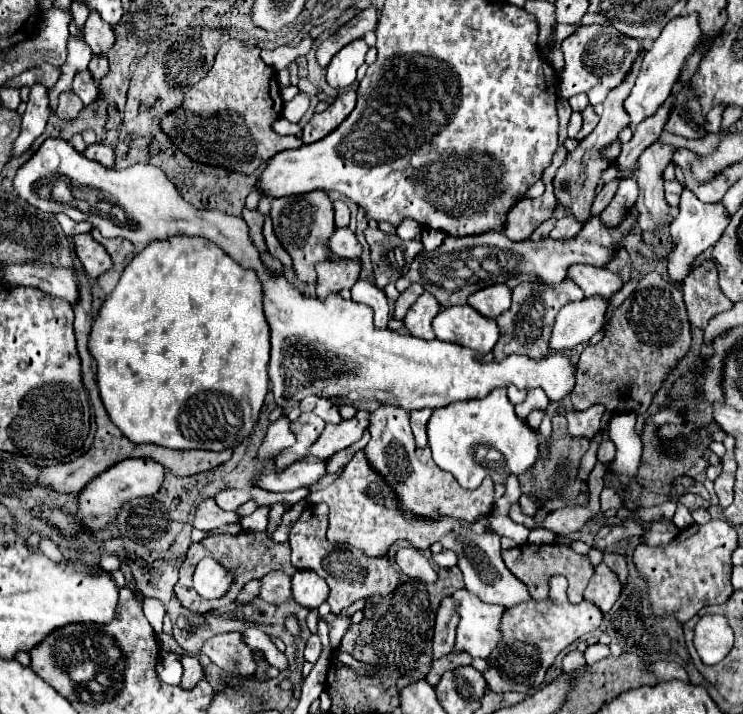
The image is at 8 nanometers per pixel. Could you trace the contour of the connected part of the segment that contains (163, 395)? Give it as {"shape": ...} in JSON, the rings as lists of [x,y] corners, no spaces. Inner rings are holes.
{"shape":[[[173,235],[171,239],[151,241],[141,253],[137,253],[125,267],[117,287],[101,305],[101,311],[93,323],[89,349],[97,363],[97,381],[99,393],[105,403],[105,409],[111,421],[121,429],[121,433],[135,443],[155,443],[169,449],[207,449],[207,451],[225,451],[237,447],[243,439],[253,433],[257,423],[257,413],[265,403],[269,393],[269,351],[271,351],[271,329],[267,315],[263,313],[263,285],[253,269],[245,269],[235,259],[231,259],[223,249],[205,237]]]}

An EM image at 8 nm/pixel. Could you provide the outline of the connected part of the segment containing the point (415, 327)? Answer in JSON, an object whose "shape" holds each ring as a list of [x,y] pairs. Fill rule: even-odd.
{"shape":[[[427,291],[411,305],[409,313],[405,315],[405,327],[409,329],[409,333],[413,337],[421,337],[421,339],[435,339],[435,333],[433,333],[433,327],[431,327],[431,321],[433,317],[441,311],[441,305],[439,301],[429,295]]]}

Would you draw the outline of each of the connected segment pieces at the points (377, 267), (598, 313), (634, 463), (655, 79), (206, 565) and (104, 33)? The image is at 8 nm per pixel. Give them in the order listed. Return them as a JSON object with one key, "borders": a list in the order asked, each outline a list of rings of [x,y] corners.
{"borders":[[[[367,229],[365,239],[371,245],[371,261],[375,271],[375,285],[381,289],[409,271],[413,259],[423,251],[419,239],[403,241],[397,235],[385,235],[379,229]]],[[[599,295],[585,297],[583,301],[565,305],[555,319],[549,347],[563,351],[579,343],[587,343],[597,331],[601,331],[605,309],[607,299]]],[[[619,413],[613,415],[609,423],[609,437],[617,447],[613,469],[621,475],[623,483],[633,479],[641,459],[641,439],[635,431],[635,417],[635,413]]],[[[687,13],[687,15],[679,15],[675,19],[671,19],[661,35],[653,41],[651,49],[645,53],[645,59],[641,63],[641,71],[637,77],[637,83],[631,91],[631,95],[625,101],[625,109],[631,115],[631,127],[639,125],[645,117],[651,117],[659,105],[669,97],[673,85],[679,79],[679,71],[683,67],[683,63],[687,61],[687,57],[695,51],[697,41],[701,39],[703,31],[701,31],[701,19],[697,13]]],[[[213,559],[199,561],[195,575],[193,575],[193,587],[203,599],[217,599],[217,597],[225,595],[231,581],[233,581],[233,575],[227,573]]],[[[89,13],[89,19],[83,27],[83,35],[85,35],[85,43],[91,47],[93,55],[105,55],[113,43],[115,43],[115,33],[111,29],[111,25],[103,23],[103,19],[99,19],[99,15]]]]}

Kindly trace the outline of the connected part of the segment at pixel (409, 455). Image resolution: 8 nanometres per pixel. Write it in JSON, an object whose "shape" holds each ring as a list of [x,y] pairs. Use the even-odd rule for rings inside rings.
{"shape":[[[379,405],[369,417],[369,431],[371,441],[363,449],[367,459],[371,459],[373,467],[389,481],[393,483],[393,489],[397,491],[399,503],[403,509],[413,511],[415,515],[437,519],[437,515],[451,515],[465,521],[475,521],[485,513],[491,513],[493,509],[493,483],[491,479],[485,479],[479,489],[467,491],[459,487],[457,479],[439,469],[435,461],[431,459],[429,447],[417,449],[415,439],[411,435],[409,427],[409,411],[397,405]]]}

